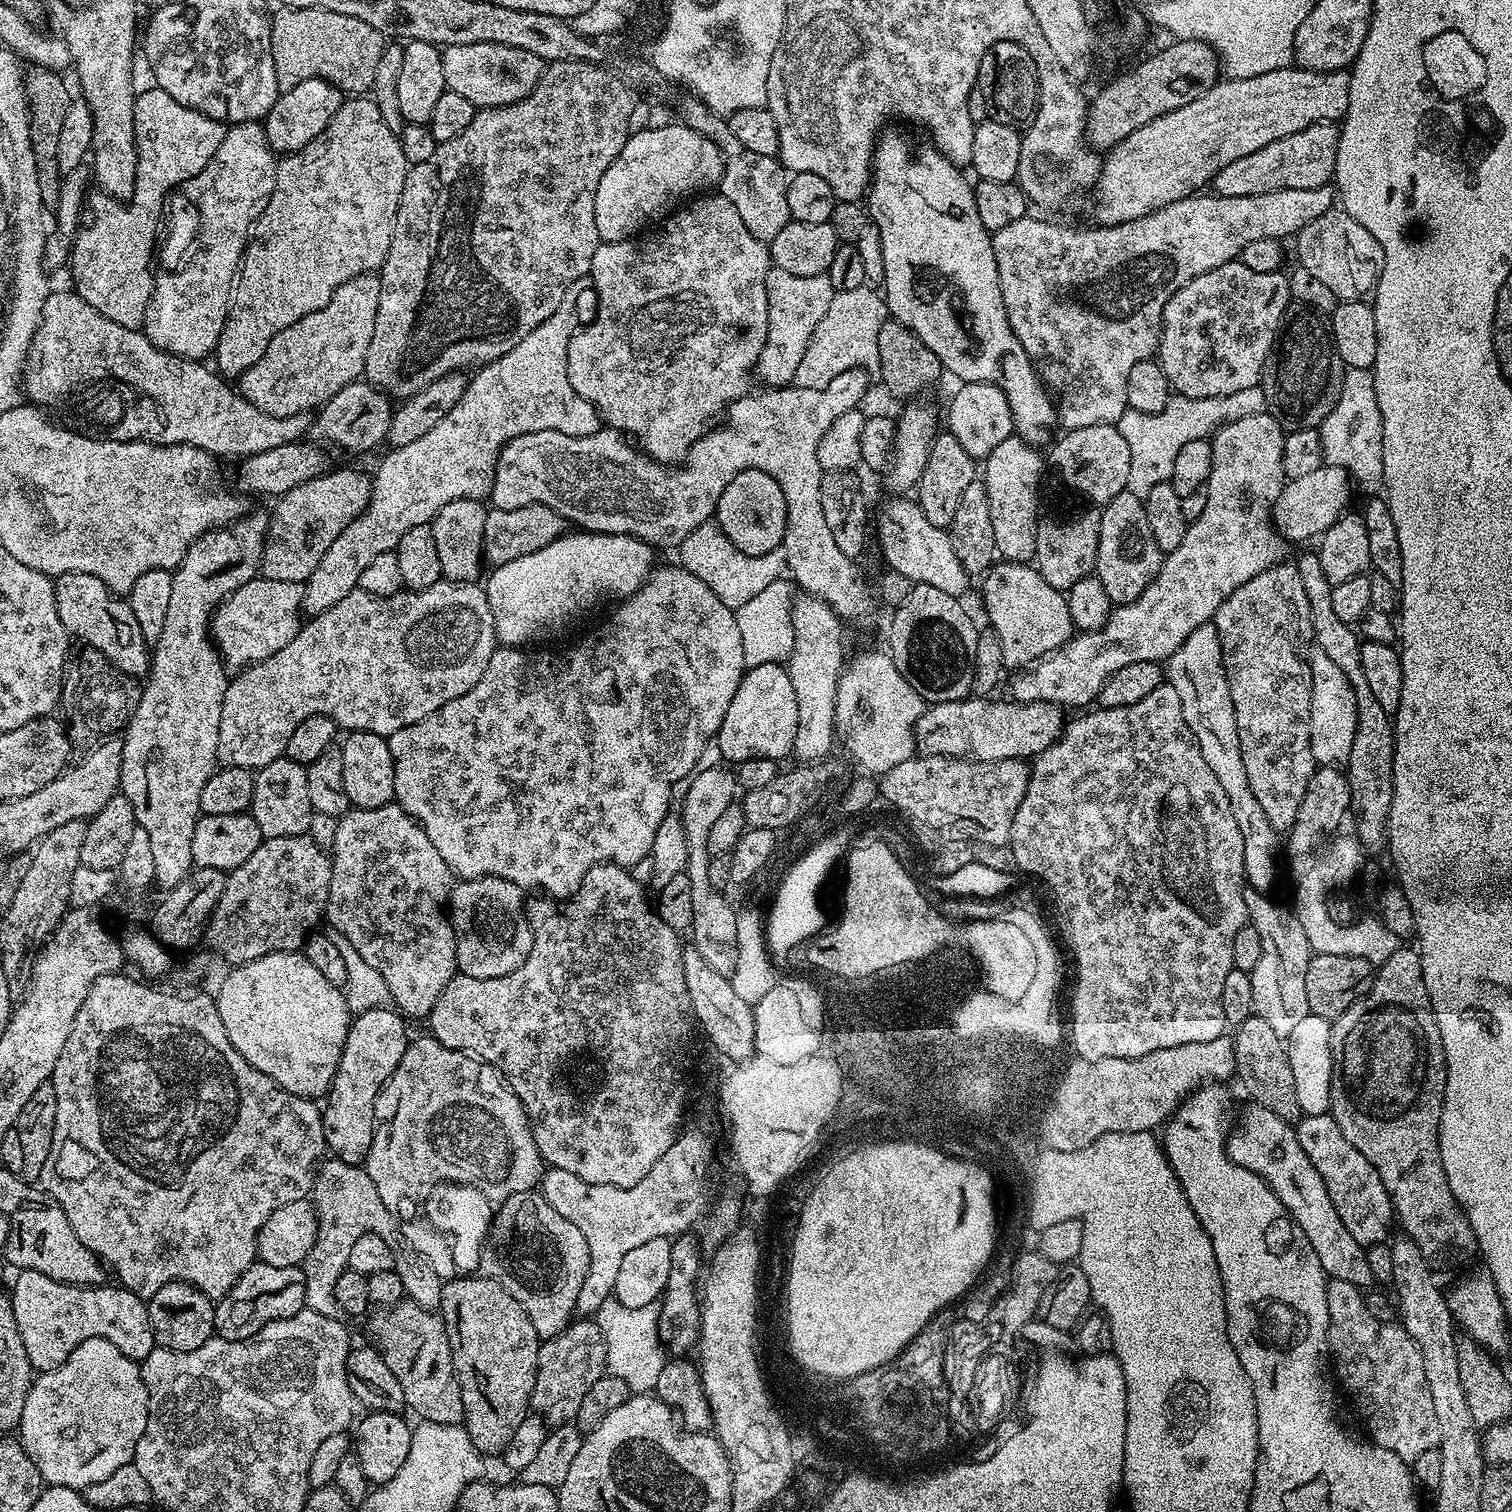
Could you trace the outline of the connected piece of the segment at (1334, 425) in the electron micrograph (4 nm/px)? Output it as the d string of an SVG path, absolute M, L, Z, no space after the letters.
M1349 368L1345 371L1342 394L1334 410L1330 410L1330 414L1326 414L1320 423L1318 431L1325 465L1342 469L1357 485L1364 484L1368 492L1383 485L1382 414L1378 410L1374 376L1369 369Z

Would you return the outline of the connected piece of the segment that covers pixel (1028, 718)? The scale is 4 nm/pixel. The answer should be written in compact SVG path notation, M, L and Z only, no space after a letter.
M969 698L942 702L925 707L924 714L916 723L916 746L923 755L942 755L947 757L963 757L973 760L1018 760L1035 758L1045 752L1054 743L1066 725L1061 705L1047 704L1039 700L1029 704L1017 704L992 698Z

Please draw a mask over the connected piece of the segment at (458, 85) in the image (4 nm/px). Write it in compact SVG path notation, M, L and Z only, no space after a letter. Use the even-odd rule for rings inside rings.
M474 42L468 46L450 46L443 49L442 71L446 73L446 89L454 94L462 94L462 98L470 98L477 110L497 108L503 104L517 104L534 90L534 86L544 73L546 64L530 50L522 50L518 46L504 46L498 42Z

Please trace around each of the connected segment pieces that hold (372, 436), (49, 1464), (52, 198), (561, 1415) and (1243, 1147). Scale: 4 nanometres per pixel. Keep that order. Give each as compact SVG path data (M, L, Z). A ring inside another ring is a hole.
M358 379L338 390L338 394L330 397L315 413L314 436L317 436L317 441L325 440L320 441L325 445L337 444L348 452L366 452L387 441L393 413L394 404L387 392L381 392L373 384Z
M86 1338L86 1342L78 1345L70 1354L70 1358L66 1358L66 1362L62 1362L62 1366L49 1372L41 1372L33 1379L30 1390L26 1394L26 1406L22 1406L18 1439L24 1445L26 1454L32 1459L34 1466L38 1466L38 1474L45 1485L53 1488L82 1490L94 1482L102 1482L106 1478L110 1478L110 1474L114 1474L114 1470L122 1470L122 1466L135 1461L138 1438L142 1438L142 1434L146 1430L147 1417L148 1395L146 1394L146 1386L142 1382L139 1363L130 1359L126 1354L122 1354L122 1350L118 1350L118 1346L114 1346L114 1342L110 1342L106 1338Z
M33 65L29 69L25 73L24 89L27 91L28 110L31 118L30 142L38 171L38 180L34 186L42 193L45 209L54 210L58 204L61 182L58 166L59 132L62 130L63 119L66 118L66 110L71 104L72 94L63 80L64 76L59 71L39 65Z
M577 1319L553 1340L543 1341L538 1354L532 1408L544 1417L545 1425L559 1426L575 1421L578 1405L582 1403L586 1390L590 1390L590 1386L594 1386L594 1382L605 1375L607 1363L602 1330L591 1319Z
M1252 1102L1249 1105L1240 1121L1237 1124L1235 1121L1226 1141L1228 1157L1238 1166L1261 1176L1271 1186L1272 1193L1294 1218L1302 1234L1306 1234L1306 1242L1314 1246L1314 1254L1318 1254L1318 1262L1322 1262L1328 1280L1350 1282L1361 1290L1371 1289L1374 1281L1365 1245L1354 1242L1338 1210L1334 1210L1334 1202L1330 1202L1330 1194L1326 1194L1326 1182L1322 1182L1322 1174L1314 1170L1314 1162L1306 1158L1306 1150L1302 1150L1298 1143L1295 1127L1261 1104Z

